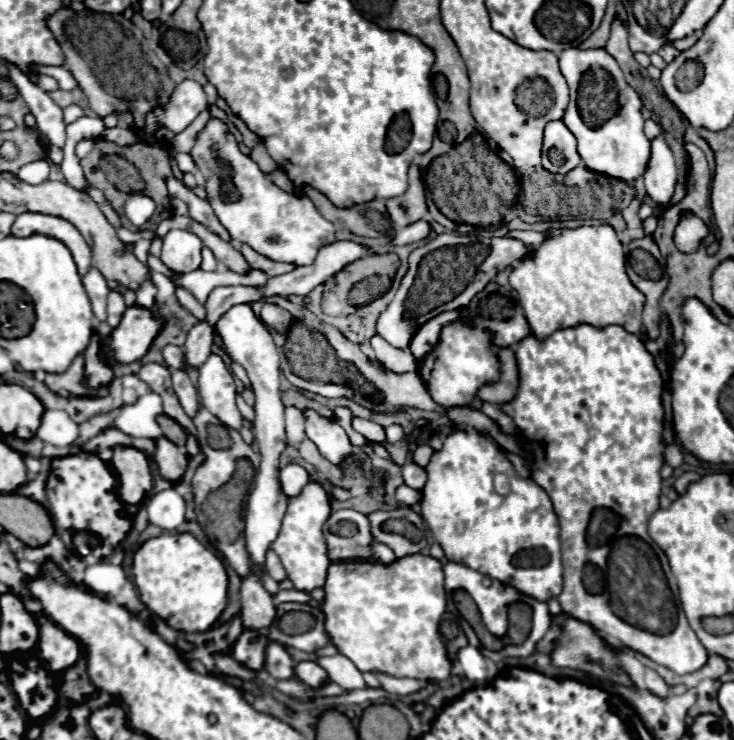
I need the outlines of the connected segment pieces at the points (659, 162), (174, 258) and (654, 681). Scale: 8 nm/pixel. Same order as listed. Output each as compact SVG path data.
M663 136L651 142L651 158L643 174L647 196L657 204L669 204L677 184L677 164Z
M173 230L163 238L161 260L165 266L179 274L193 272L201 266L201 248L203 242L193 232Z
M647 668L647 690L649 692L653 692L653 694L657 694L657 696L671 696L671 690L669 690L669 686L665 684L665 680L655 672L655 670L651 670L651 668Z

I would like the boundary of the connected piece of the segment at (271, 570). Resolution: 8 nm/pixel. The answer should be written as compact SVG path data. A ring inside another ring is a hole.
M269 550L267 562L265 562L265 570L267 570L267 574L269 574L273 580L277 580L277 582L281 582L281 580L287 578L287 572L285 572L283 564L281 564L279 556L277 556L273 550Z

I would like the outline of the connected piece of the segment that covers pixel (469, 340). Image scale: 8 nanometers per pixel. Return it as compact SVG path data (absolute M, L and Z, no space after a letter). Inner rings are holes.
M449 324L441 332L441 344L421 360L419 374L431 394L431 398L445 406L465 406L475 398L475 392L489 376L497 376L497 364L493 364L493 356L497 356L497 348L489 348L489 336L485 332L477 332L477 328L469 328L467 324Z

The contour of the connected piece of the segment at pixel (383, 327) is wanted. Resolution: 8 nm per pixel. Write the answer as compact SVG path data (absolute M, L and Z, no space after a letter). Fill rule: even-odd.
M445 232L417 248L409 256L409 272L403 278L393 302L377 318L377 334L397 350L409 350L415 332L441 312L463 308L481 292L503 268L513 266L531 246L513 238L483 238Z

